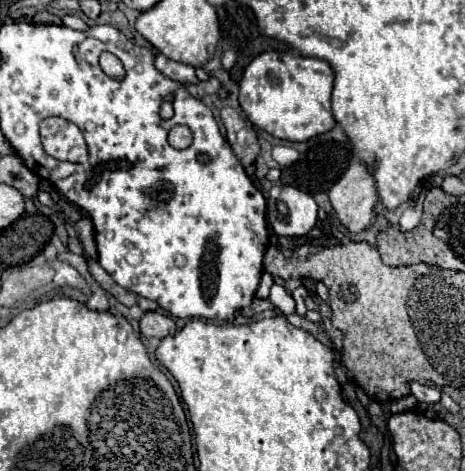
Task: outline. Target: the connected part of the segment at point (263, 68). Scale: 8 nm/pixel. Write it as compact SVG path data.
M276 51L254 57L242 73L238 101L248 119L256 127L268 131L272 137L308 141L310 137L326 133L336 125L330 109L334 73L324 59L294 53L288 59Z

